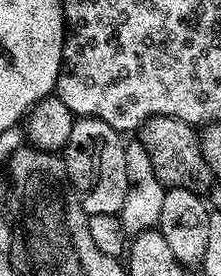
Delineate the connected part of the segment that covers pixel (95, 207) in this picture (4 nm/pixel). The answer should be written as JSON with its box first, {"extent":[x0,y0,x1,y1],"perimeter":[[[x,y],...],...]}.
{"extent":[62,118,128,215],"perimeter":[[[76,118],[74,128],[70,130],[70,140],[62,151],[62,157],[72,187],[80,195],[82,208],[90,214],[119,215],[122,204],[126,200],[128,177],[126,176],[126,142],[121,131],[110,128],[97,118]]]}

